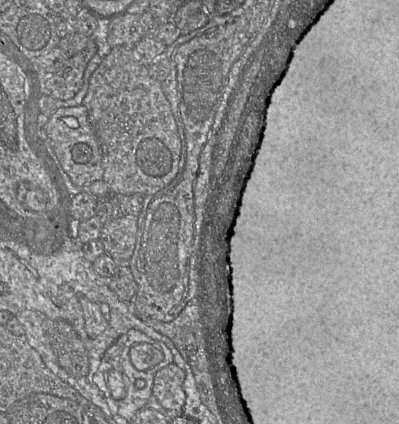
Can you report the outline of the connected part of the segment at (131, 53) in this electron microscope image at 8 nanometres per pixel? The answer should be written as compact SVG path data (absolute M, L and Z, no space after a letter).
M116 46L104 49L104 57L92 73L82 102L95 130L102 151L103 180L118 196L158 193L176 177L181 154L181 141L170 103L162 90L162 82L153 78L148 65L142 63L133 48Z

